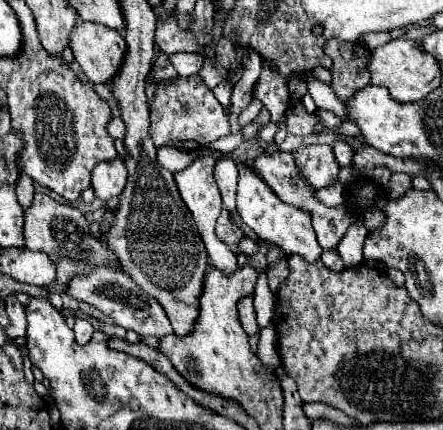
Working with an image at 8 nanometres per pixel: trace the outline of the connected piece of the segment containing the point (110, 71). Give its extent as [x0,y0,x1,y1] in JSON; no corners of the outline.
[71,21,127,83]

